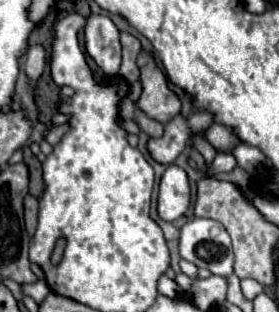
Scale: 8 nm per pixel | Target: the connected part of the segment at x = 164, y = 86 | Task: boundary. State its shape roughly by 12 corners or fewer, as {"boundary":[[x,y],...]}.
{"boundary":[[141,50],[143,94],[137,102],[153,120],[169,122],[181,112],[151,52]]}

